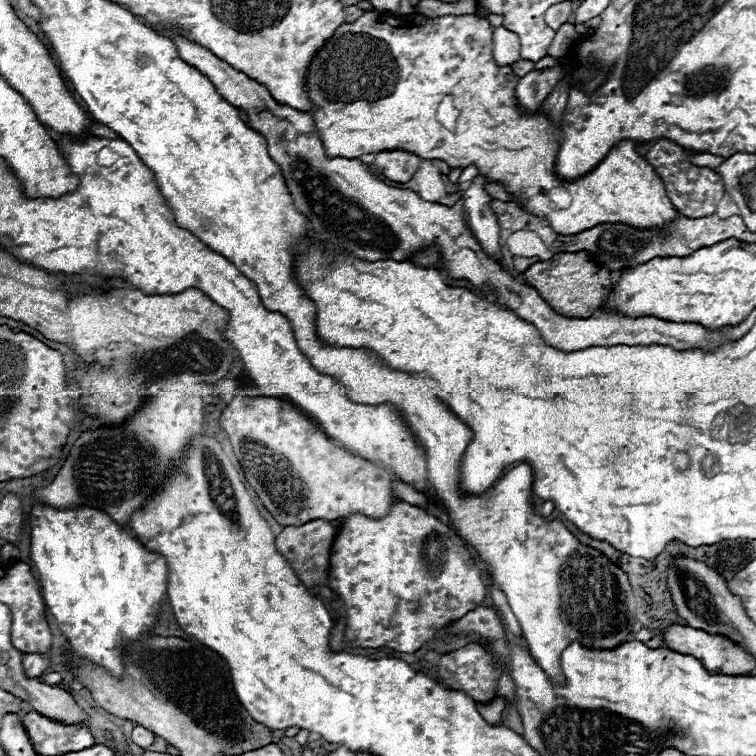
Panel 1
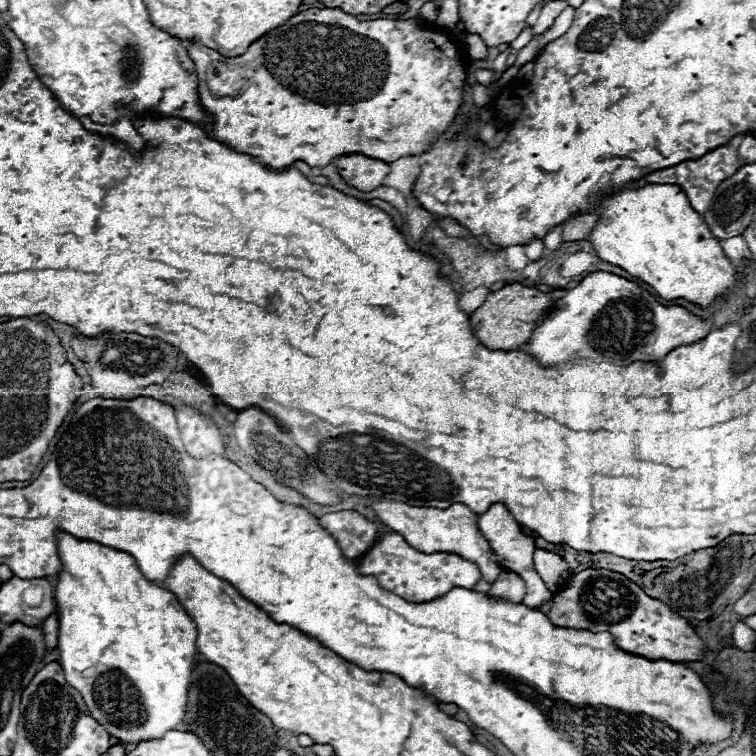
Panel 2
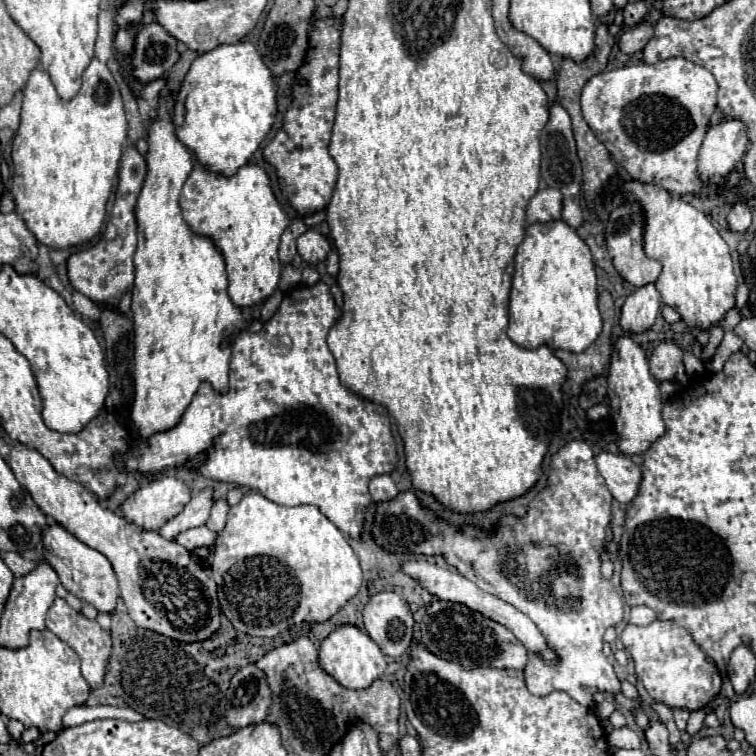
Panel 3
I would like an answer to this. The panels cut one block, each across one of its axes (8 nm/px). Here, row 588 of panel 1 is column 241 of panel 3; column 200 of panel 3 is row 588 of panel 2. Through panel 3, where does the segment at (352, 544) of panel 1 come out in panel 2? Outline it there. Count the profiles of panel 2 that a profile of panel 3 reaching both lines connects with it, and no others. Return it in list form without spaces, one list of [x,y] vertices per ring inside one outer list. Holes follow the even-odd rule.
[[[396,532],[378,538],[374,546],[364,556],[358,558],[358,572],[364,576],[366,574],[376,576],[386,590],[402,596],[408,602],[428,602],[438,596],[444,596],[452,588],[474,590],[474,586],[482,578],[474,562],[450,552],[432,552],[432,554],[418,552]]]

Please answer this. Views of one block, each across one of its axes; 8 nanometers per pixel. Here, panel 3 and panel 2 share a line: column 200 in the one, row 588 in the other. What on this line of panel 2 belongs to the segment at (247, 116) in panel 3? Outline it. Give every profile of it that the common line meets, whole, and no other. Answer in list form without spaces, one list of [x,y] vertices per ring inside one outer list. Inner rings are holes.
[[[56,532],[58,536],[58,556],[62,560],[62,572],[58,574],[58,582],[54,586],[54,600],[56,600],[56,612],[58,612],[58,652],[60,652],[60,666],[64,670],[66,682],[76,688],[86,706],[88,712],[106,728],[110,736],[116,736],[122,740],[122,744],[138,744],[152,738],[162,738],[168,730],[176,730],[176,726],[182,722],[186,714],[186,702],[188,702],[188,686],[190,686],[190,672],[196,656],[196,626],[194,620],[188,616],[188,612],[182,608],[182,604],[176,600],[176,596],[158,584],[146,580],[146,576],[138,570],[134,558],[128,552],[120,552],[108,546],[102,546],[98,542],[80,540],[70,536],[68,532]]]

